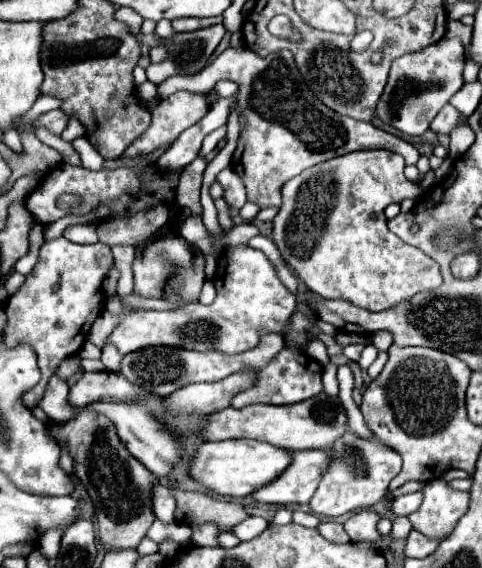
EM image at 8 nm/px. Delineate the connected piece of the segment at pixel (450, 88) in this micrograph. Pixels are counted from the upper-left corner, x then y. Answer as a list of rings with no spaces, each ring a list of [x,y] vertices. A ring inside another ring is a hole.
[[[442,38],[430,44],[426,50],[404,54],[392,62],[388,84],[376,104],[376,116],[404,130],[410,136],[420,136],[428,130],[440,108],[462,88],[462,68],[464,68],[464,46],[458,38]]]

